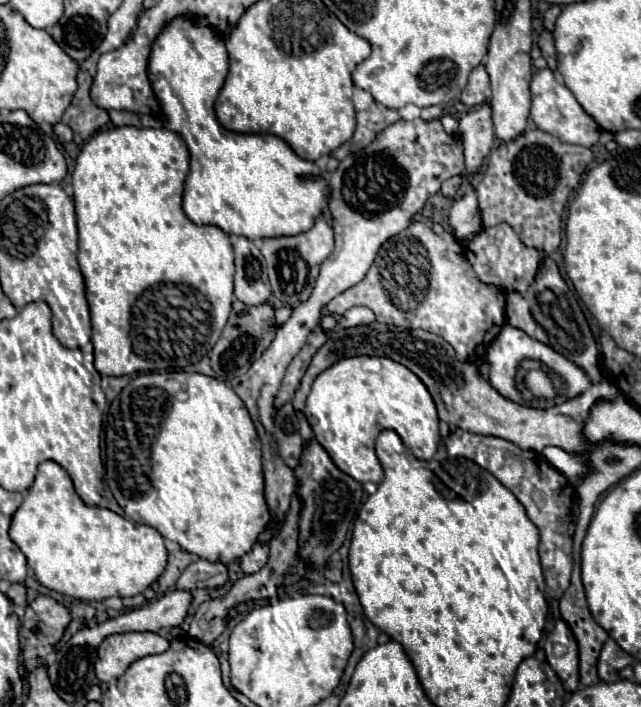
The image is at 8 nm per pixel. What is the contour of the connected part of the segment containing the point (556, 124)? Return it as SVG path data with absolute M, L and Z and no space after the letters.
M544 68L534 74L534 78L530 82L530 90L532 90L532 120L540 130L544 130L568 144L594 146L598 142L600 126L594 122L592 116L588 116L584 112L584 108L578 104L574 94L560 80L556 80L556 76L550 68Z

